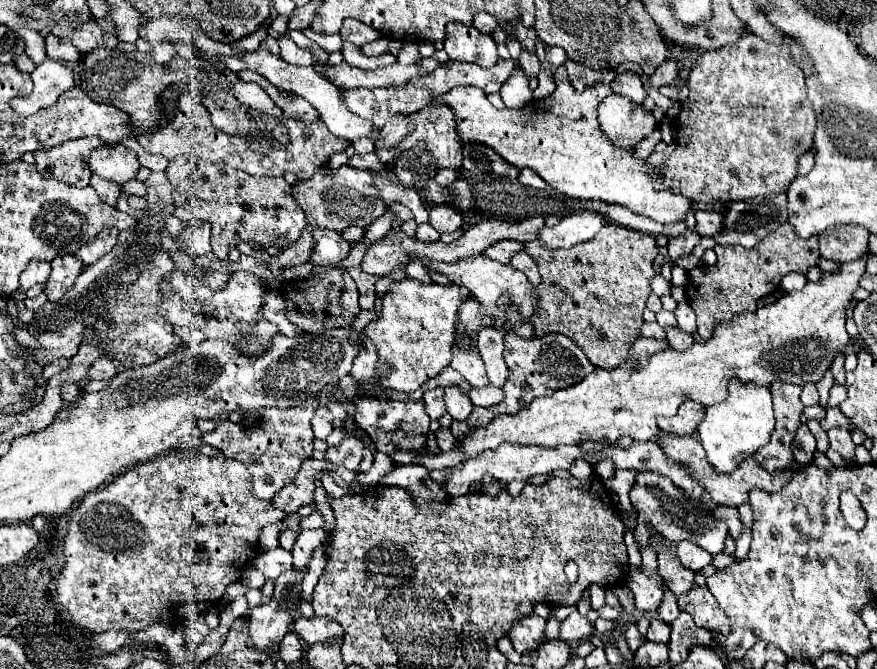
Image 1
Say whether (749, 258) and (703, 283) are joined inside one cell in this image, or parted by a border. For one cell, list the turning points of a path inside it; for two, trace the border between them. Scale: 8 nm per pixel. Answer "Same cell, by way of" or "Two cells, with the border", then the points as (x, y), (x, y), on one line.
Same cell, by way of (723, 269)

